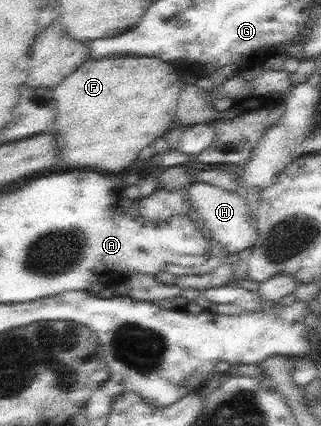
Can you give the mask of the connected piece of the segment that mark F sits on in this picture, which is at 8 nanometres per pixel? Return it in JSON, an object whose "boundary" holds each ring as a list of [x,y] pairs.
{"boundary":[[[117,54],[84,61],[70,76],[67,76],[66,79],[62,80],[60,84],[57,84],[53,88],[57,117],[54,124],[49,126],[45,131],[57,132],[57,141],[61,148],[62,160],[64,160],[64,162],[58,164],[58,170],[64,170],[64,168],[92,169],[108,174],[118,174],[132,168],[131,165],[138,160],[138,154],[140,154],[146,146],[154,143],[156,140],[160,140],[160,138],[165,136],[167,132],[176,125],[175,116],[179,103],[179,96],[185,83],[186,75],[181,74],[175,64],[164,62],[162,59],[153,56]]]}

